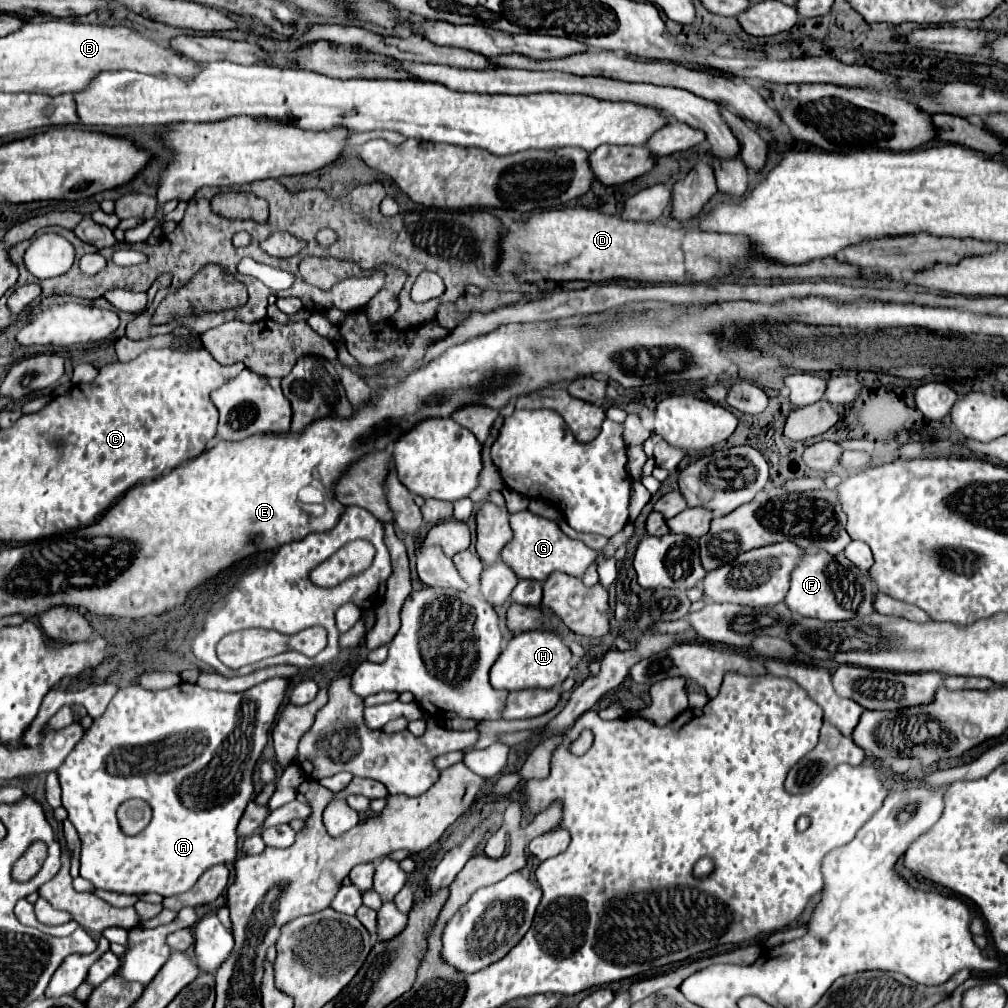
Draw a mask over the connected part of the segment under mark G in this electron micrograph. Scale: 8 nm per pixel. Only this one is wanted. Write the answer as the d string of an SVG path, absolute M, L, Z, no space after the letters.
M519 511L509 517L511 529L515 533L513 541L507 543L501 551L501 559L515 571L519 579L535 579L545 581L553 571L561 571L573 577L583 577L585 569L593 563L595 551L591 551L585 543L569 539L553 521L533 515L531 511Z

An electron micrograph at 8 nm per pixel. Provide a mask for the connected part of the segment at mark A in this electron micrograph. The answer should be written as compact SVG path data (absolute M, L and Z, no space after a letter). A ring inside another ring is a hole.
M269 679L269 681L263 681L255 687L251 687L245 693L221 693L221 691L203 689L199 685L181 683L177 687L163 689L163 693L129 693L129 697L113 697L103 719L93 721L93 725L87 729L79 745L67 755L63 765L59 769L55 769L59 783L61 783L61 791L63 791L63 807L67 809L69 821L75 825L75 829L81 837L81 843L83 843L83 847L81 847L81 877L91 881L99 889L109 889L109 891L117 891L117 893L131 893L131 895L159 893L163 897L171 897L171 895L179 895L179 893L185 893L187 889L191 889L195 885L195 881L199 879L199 875L205 869L209 869L211 865L233 861L237 855L237 839L239 839L237 825L239 825L239 819L249 803L251 793L253 793L253 783L251 783L253 769L255 769L255 763L261 757L263 747L267 743L269 729L275 721L279 705L285 697L287 683L289 683L287 679ZM127 799L143 799L153 809L151 823L141 833L137 833L133 837L125 835L117 823L117 809Z

